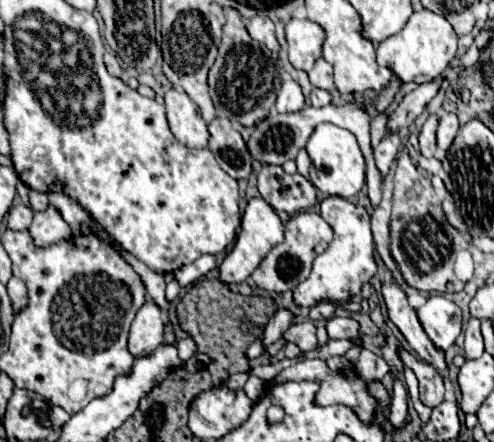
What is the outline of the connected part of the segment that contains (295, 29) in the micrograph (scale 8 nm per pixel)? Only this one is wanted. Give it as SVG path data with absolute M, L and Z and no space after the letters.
M291 20L285 24L285 38L289 44L289 62L297 70L309 72L317 58L321 58L323 28L311 20Z

